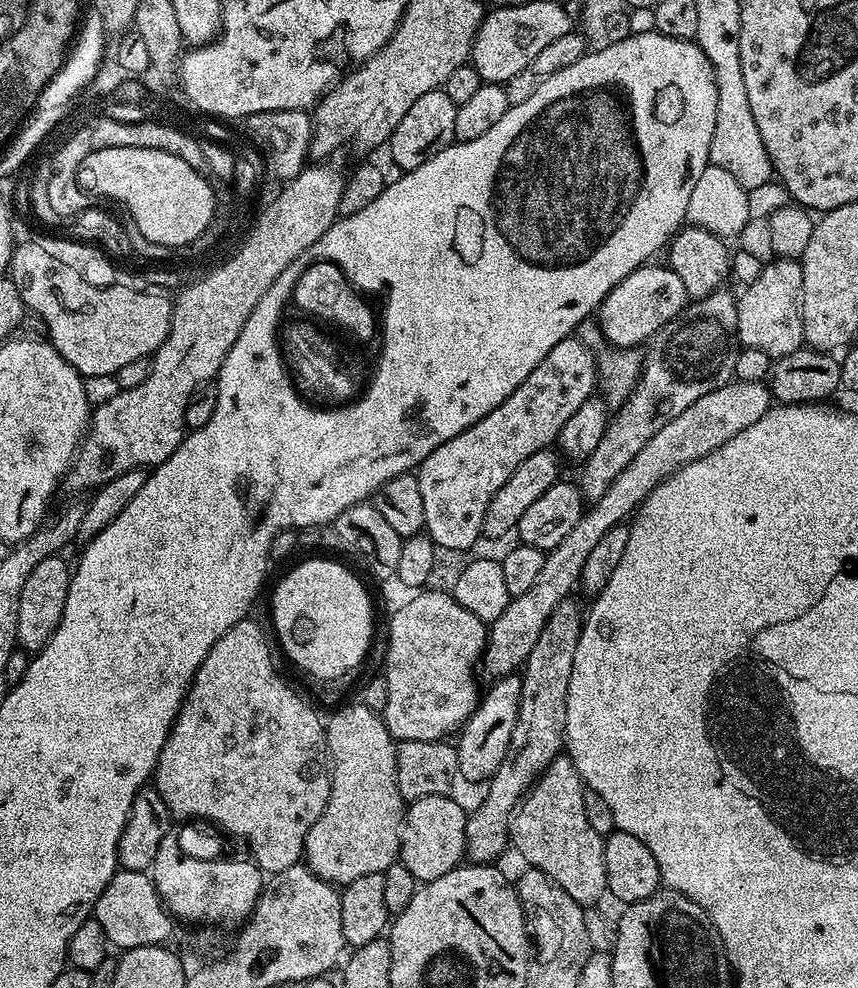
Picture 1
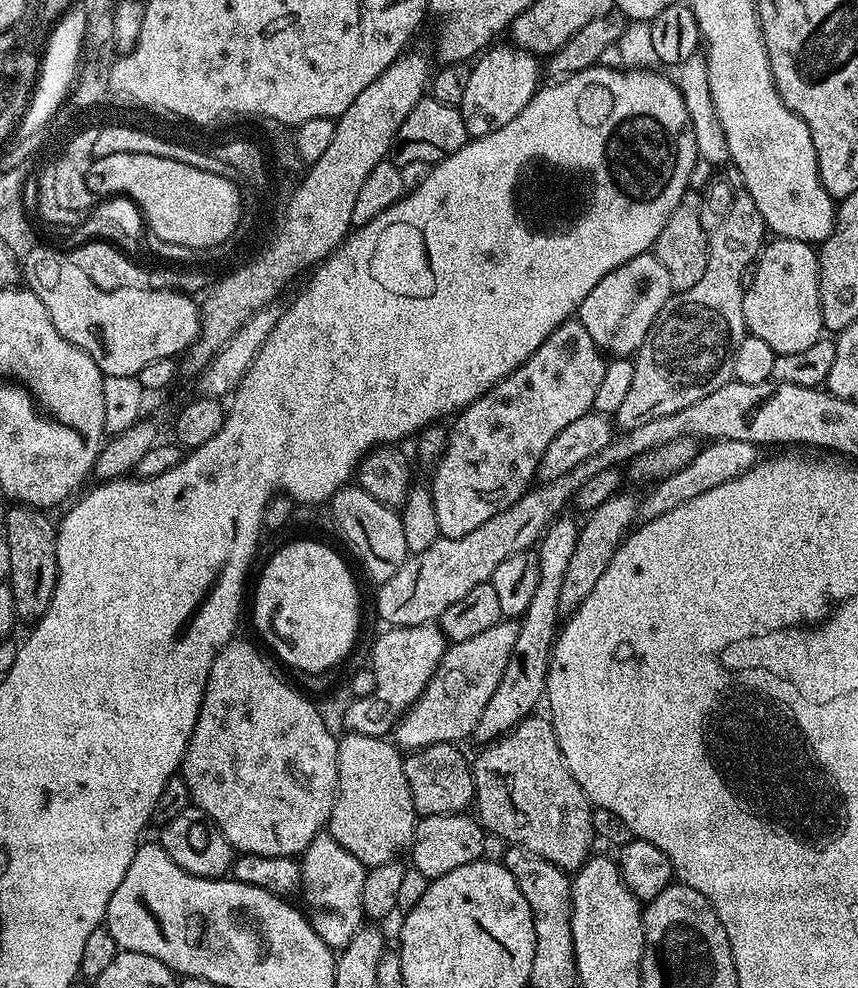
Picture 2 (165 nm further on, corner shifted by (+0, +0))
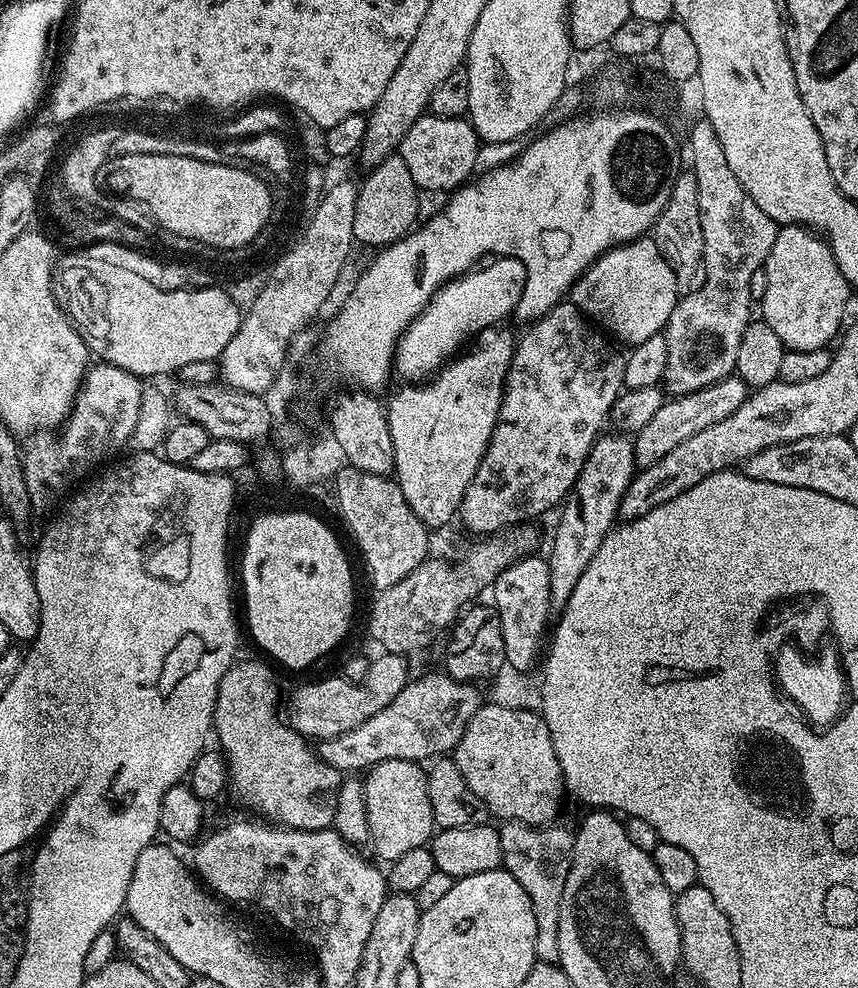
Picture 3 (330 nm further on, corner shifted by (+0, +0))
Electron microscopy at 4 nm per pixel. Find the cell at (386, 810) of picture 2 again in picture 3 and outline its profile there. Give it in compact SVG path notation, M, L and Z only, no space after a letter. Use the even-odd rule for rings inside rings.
M379 761L367 769L363 781L368 840L385 862L402 858L402 854L410 854L410 850L423 848L431 841L436 823L434 810L430 810L428 773L417 761Z

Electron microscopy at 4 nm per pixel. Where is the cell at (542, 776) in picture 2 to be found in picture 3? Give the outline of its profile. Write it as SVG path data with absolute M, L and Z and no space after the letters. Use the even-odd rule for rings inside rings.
M491 702L485 703L465 726L465 732L454 749L454 759L470 790L482 798L489 813L495 819L497 816L497 821L517 820L523 824L543 826L553 823L559 817L556 815L560 812L560 803L566 797L564 775L554 754L552 735L539 711L507 709Z

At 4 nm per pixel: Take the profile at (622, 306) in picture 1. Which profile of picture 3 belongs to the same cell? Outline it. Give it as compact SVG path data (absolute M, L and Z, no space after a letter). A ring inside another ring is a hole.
M648 236L604 252L575 281L570 293L571 303L577 309L597 325L602 324L600 326L609 335L628 343L628 346L659 335L679 297L680 289L674 272L658 250L656 241Z

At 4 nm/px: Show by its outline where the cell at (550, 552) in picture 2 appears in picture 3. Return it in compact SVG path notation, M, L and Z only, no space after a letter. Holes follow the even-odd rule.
M624 434L611 435L596 437L574 486L564 497L559 509L560 521L552 532L552 549L546 552L550 570L550 602L556 610L563 610L566 602L570 602L570 594L574 594L574 586L578 586L578 578L586 574L590 558L594 558L598 546L602 546L612 531L619 515L622 494L626 494L638 471L632 440Z

